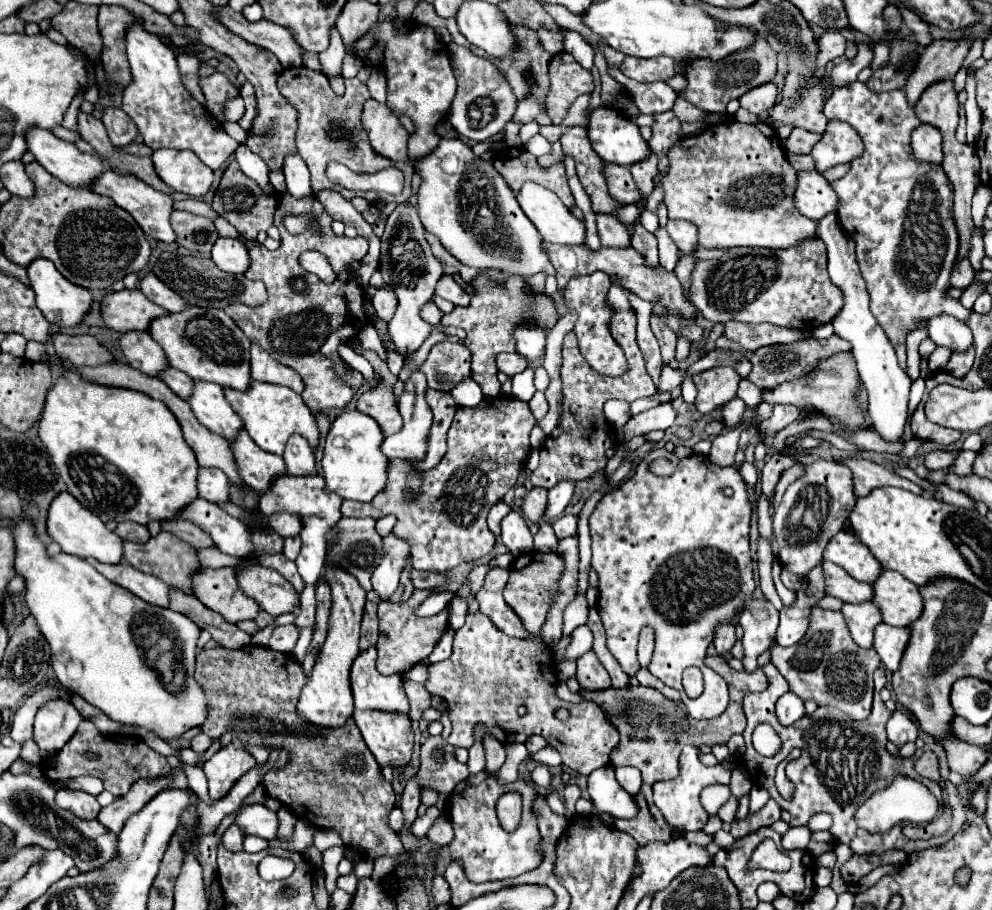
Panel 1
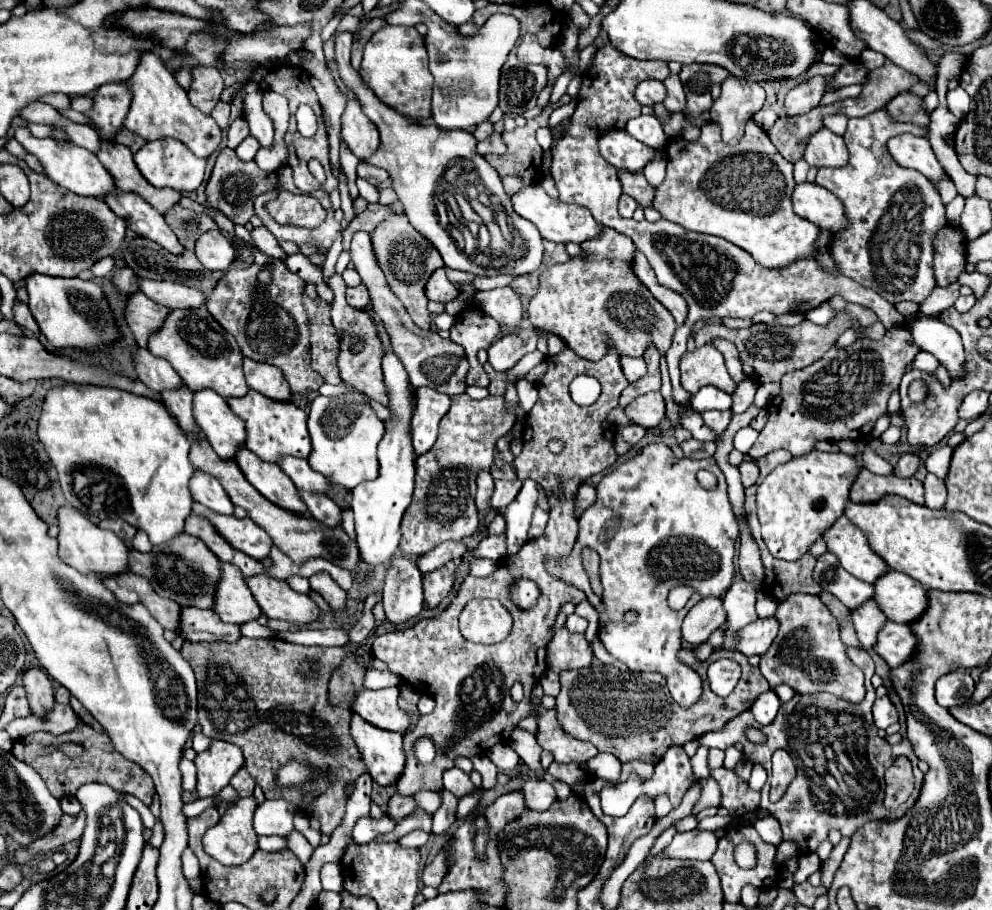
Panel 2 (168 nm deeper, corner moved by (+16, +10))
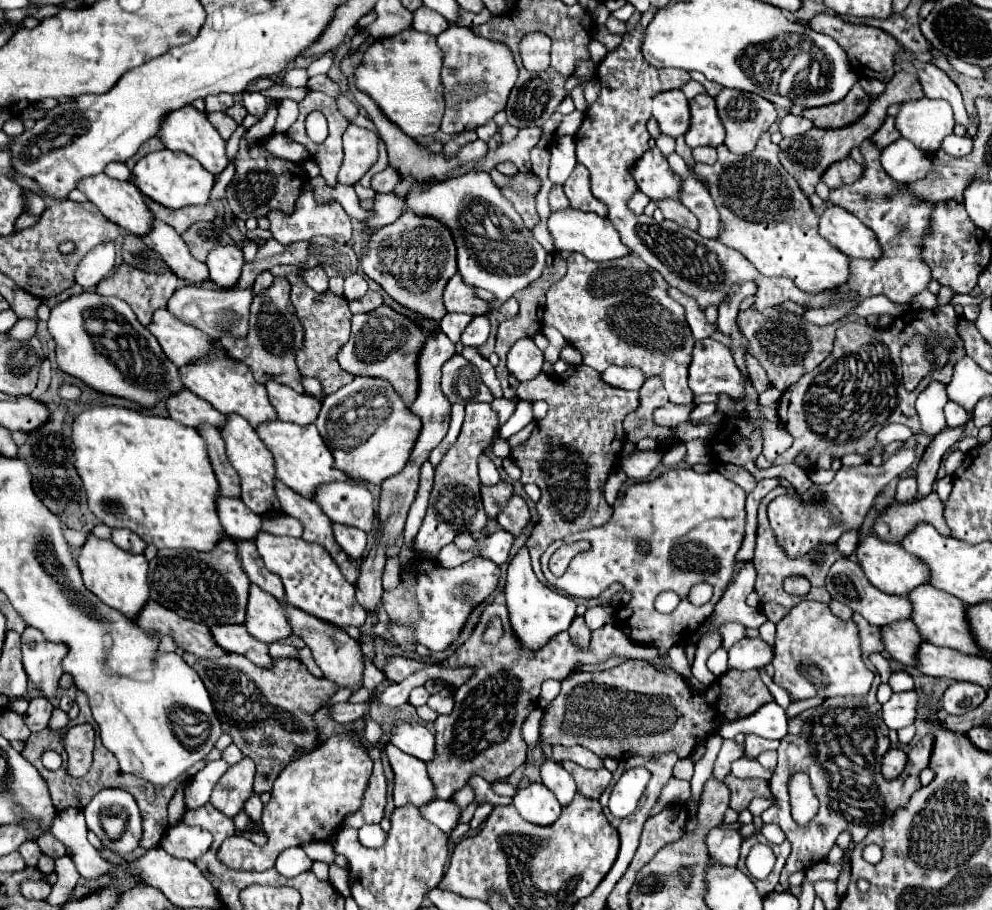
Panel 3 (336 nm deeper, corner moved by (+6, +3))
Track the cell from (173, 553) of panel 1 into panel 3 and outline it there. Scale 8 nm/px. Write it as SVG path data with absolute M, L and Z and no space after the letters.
M222 541L218 549L210 553L198 553L188 549L160 549L154 561L150 563L148 573L150 599L162 607L176 611L180 617L192 619L204 625L228 625L244 623L246 619L246 601L250 581L242 571L238 549L234 541Z

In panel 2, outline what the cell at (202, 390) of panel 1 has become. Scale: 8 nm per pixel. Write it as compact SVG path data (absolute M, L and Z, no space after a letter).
M208 388L194 390L194 408L192 410L194 410L196 424L206 434L216 454L220 454L220 458L234 458L236 448L244 446L244 422L240 422L240 418L230 410L226 400L218 392L208 390Z

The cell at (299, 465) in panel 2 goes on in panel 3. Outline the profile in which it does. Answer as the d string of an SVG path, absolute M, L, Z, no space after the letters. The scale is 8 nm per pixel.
M350 483L324 485L318 489L316 503L334 523L352 525L364 533L370 533L374 529L374 497L366 487Z

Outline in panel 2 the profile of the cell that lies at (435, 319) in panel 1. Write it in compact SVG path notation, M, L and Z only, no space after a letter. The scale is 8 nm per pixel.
M388 214L388 218L372 232L372 246L376 252L376 258L380 262L380 268L386 274L386 280L392 288L392 292L400 298L404 308L408 310L410 318L420 326L420 328L430 328L430 312L426 308L428 298L424 294L424 282L428 282L430 274L436 268L442 268L444 262L440 258L440 252L420 234L412 228L406 216L396 216Z

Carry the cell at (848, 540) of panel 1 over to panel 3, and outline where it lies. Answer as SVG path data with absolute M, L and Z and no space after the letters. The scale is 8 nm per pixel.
M866 535L862 537L862 543L858 545L858 563L864 569L866 577L884 593L888 595L910 595L916 587L930 583L930 569L924 561L920 561L918 557L914 557L912 553L904 551L900 545L892 545L892 543L884 543L880 541L876 535Z

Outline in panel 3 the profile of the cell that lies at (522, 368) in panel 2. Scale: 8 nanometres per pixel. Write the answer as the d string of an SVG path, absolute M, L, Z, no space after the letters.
M518 401L518 407L516 407L514 415L500 427L498 435L504 437L504 439L508 439L508 437L512 437L514 433L518 433L520 429L524 429L532 419L534 419L534 417L532 417L532 403L528 403L528 401Z

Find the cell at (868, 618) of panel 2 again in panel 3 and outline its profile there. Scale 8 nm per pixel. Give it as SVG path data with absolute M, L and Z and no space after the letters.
M898 621L894 625L886 625L882 627L882 637L884 637L886 651L896 661L908 667L916 667L918 649L926 639L920 635L914 621Z

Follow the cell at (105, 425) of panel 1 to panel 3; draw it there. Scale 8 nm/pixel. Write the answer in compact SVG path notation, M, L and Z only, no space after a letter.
M92 407L74 421L72 439L76 445L76 471L88 493L88 507L104 525L112 529L126 527L142 541L154 543L158 549L212 551L226 537L216 511L220 485L208 457L206 441L196 429L186 429L170 417L154 417L144 411Z

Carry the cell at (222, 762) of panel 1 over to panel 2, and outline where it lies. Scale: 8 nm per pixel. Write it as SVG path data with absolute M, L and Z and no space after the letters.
M212 740L208 750L196 754L194 764L198 770L196 794L206 798L218 794L230 782L230 778L244 764L244 756L236 744Z

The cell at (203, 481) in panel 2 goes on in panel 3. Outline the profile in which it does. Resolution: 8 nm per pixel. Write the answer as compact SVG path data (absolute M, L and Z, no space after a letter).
M218 497L218 515L224 531L236 541L254 541L262 531L262 517L242 505L242 499Z

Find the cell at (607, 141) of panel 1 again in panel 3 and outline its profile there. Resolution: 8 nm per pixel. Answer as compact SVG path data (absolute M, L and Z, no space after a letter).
M658 147L648 149L642 155L642 161L634 165L634 181L638 189L648 195L652 201L660 199L680 199L682 179L672 173L666 157Z

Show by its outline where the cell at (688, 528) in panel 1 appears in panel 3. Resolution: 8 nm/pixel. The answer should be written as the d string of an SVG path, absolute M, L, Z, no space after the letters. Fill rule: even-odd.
M672 469L654 481L634 483L628 487L626 495L618 497L614 503L614 515L606 525L566 535L544 551L544 577L550 585L566 591L570 597L582 599L598 597L608 585L622 583L632 593L632 601L616 609L616 625L630 641L656 647L666 655L672 645L694 637L694 631L710 617L714 605L728 587L734 571L734 557L744 539L744 501L746 493L718 471L696 473L692 469ZM580 539L588 539L592 547L578 553L562 577L552 575L548 569L548 557L558 547ZM638 541L650 543L648 555L638 551ZM702 581L714 587L714 597L708 605L694 607L686 595L692 585ZM662 591L674 591L682 599L668 615L654 609L654 599Z

